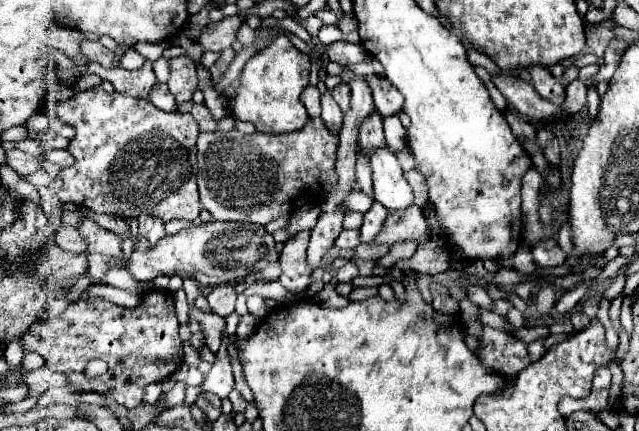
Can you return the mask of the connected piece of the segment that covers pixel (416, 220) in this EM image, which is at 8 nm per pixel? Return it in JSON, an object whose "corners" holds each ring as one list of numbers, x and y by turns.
{"corners":[[410,207,408,211,400,211,400,215,388,213,382,231,374,239,374,243,386,245,394,245,398,241,414,241,416,247,430,241,430,231,420,207]]}

